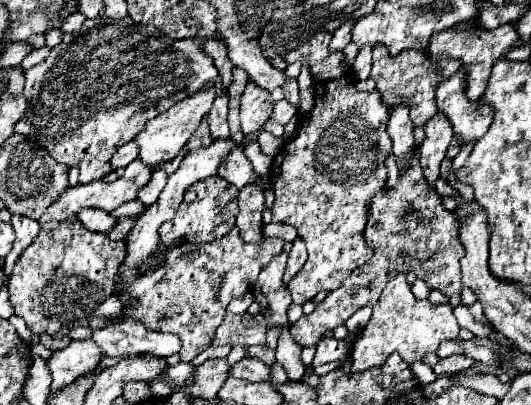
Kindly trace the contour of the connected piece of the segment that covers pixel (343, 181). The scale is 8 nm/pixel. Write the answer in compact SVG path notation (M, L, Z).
M319 30L305 44L301 44L293 52L289 52L289 56L285 56L287 62L299 62L305 58L305 62L309 64L312 78L317 79L314 82L315 106L303 118L297 136L289 140L287 144L283 144L279 154L273 158L273 166L271 166L271 186L275 192L275 206L271 210L273 222L295 226L309 250L307 264L287 284L293 296L293 302L301 306L305 302L311 302L321 290L325 292L337 290L355 268L363 266L371 258L371 250L367 250L367 244L363 238L367 202L371 194L375 194L377 190L385 186L385 180L387 180L385 158L391 152L391 138L387 134L387 120L389 120L387 104L383 102L377 90L359 92L355 89L354 80L349 77L353 71L351 66L344 63L343 52L329 50L331 36L333 36L331 32Z

